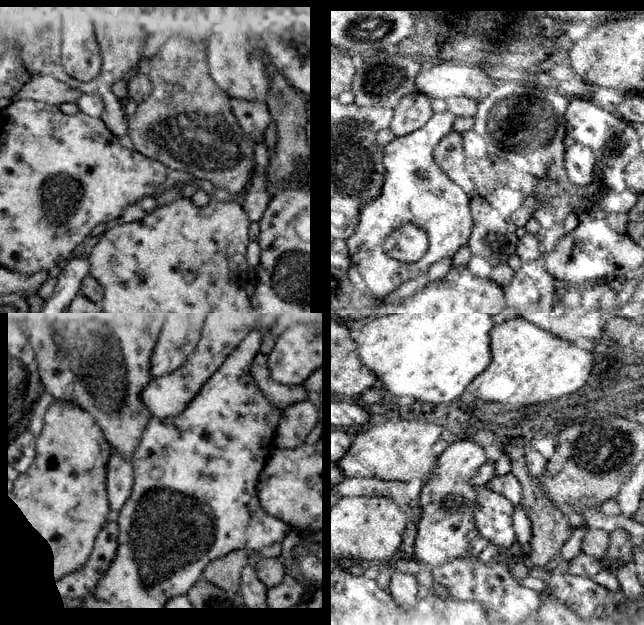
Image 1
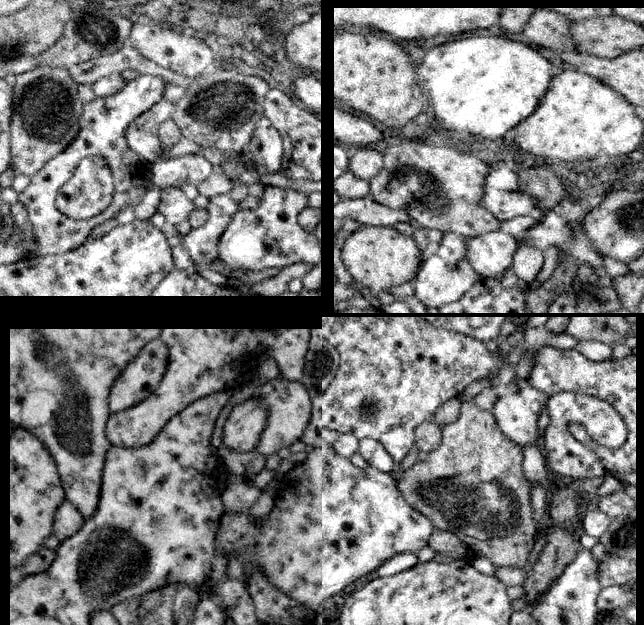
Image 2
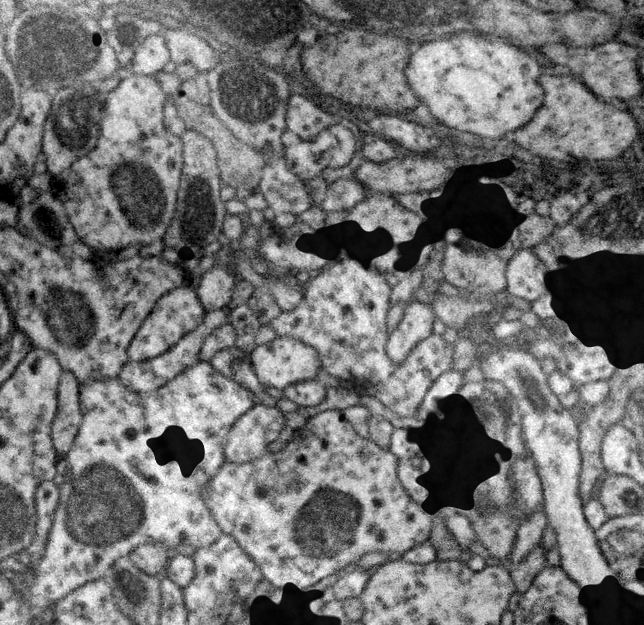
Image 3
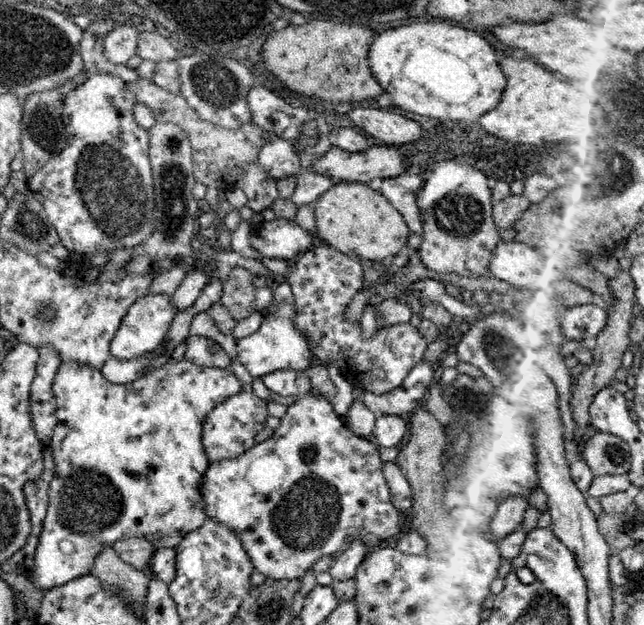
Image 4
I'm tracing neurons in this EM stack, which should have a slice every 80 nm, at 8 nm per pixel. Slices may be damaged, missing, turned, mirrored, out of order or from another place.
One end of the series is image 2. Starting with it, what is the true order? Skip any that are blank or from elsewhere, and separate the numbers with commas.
2, 1, 3, 4

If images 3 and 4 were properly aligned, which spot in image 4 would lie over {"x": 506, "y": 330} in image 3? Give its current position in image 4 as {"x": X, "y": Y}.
{"x": 485, "y": 312}

